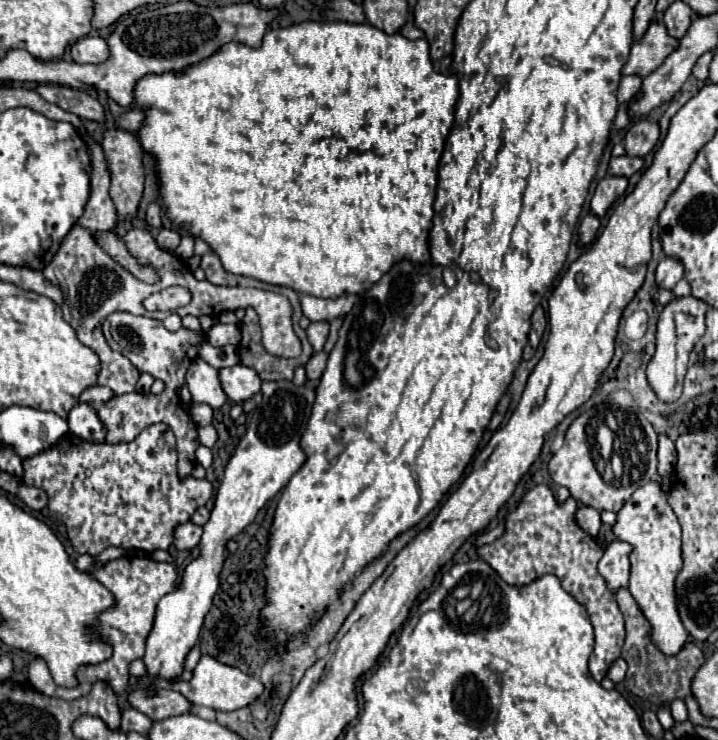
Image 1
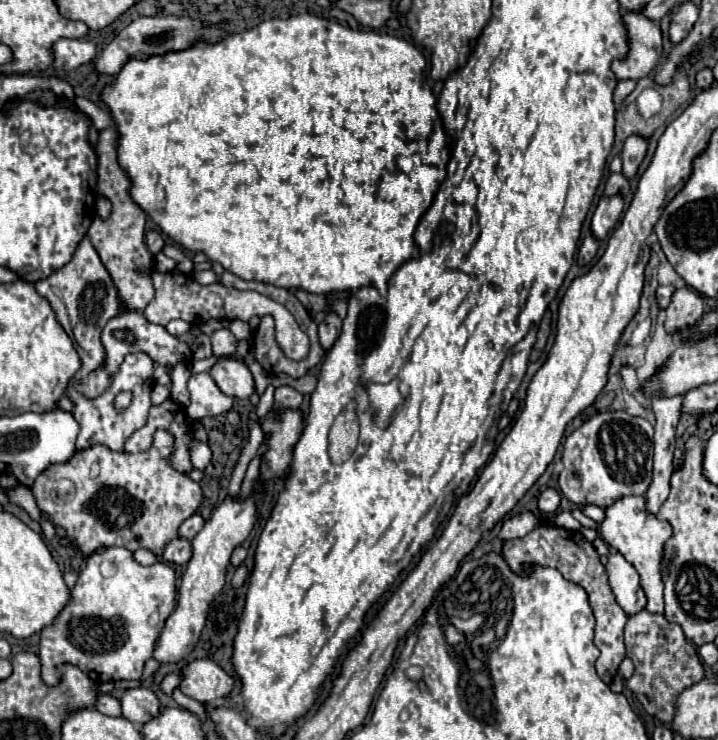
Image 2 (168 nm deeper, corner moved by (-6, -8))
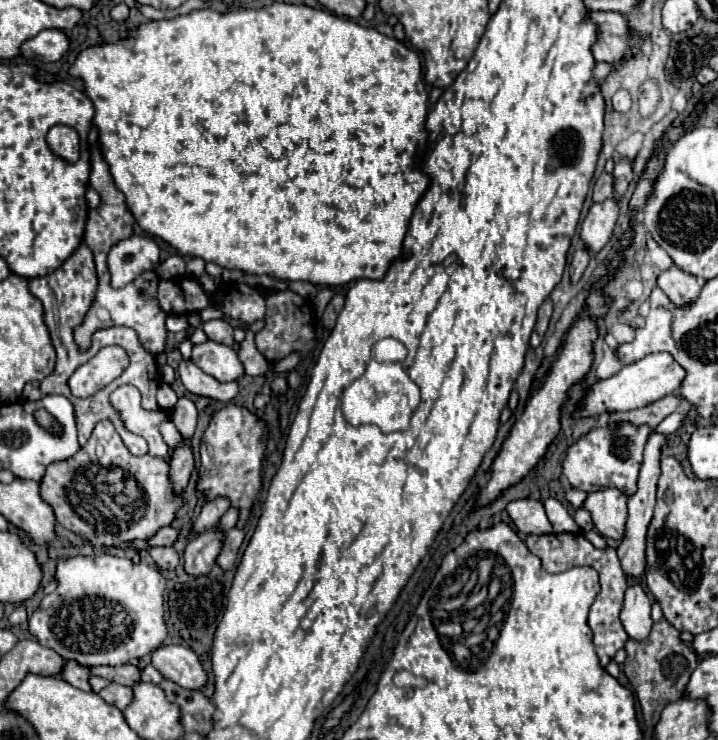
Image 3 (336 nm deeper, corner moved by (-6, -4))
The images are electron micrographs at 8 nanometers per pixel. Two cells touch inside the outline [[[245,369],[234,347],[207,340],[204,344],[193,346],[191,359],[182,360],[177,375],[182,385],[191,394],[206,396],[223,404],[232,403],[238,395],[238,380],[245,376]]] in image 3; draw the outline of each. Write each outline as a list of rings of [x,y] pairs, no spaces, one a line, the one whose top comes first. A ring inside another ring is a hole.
[[[214,340],[193,346],[190,360],[203,372],[223,383],[238,381],[246,374],[238,351]]]
[[[190,359],[181,361],[178,365],[177,375],[181,378],[182,385],[189,393],[206,396],[223,404],[232,403],[239,393],[237,381],[223,383],[223,381],[203,372]]]

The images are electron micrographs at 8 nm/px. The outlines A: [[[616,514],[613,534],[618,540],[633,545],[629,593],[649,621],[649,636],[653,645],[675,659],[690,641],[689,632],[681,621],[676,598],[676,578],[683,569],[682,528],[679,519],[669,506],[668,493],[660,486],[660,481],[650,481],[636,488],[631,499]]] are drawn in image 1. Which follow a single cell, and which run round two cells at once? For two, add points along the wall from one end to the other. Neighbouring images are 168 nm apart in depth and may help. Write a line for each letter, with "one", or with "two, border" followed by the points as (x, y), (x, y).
A: one

